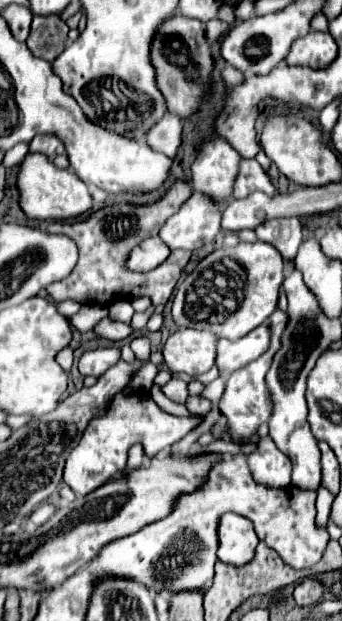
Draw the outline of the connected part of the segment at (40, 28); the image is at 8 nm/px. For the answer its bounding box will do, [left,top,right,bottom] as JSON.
[26,16,68,62]

